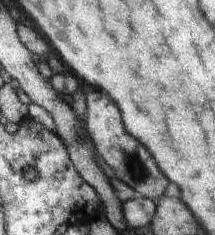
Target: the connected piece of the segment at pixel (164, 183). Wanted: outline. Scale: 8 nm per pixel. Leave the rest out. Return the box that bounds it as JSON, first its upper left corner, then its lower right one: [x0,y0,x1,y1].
[87,91,170,202]

